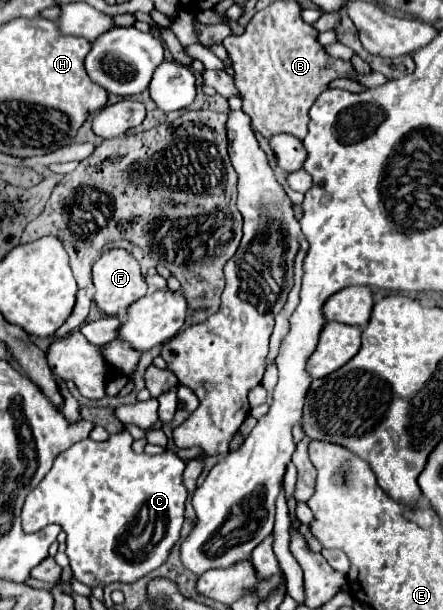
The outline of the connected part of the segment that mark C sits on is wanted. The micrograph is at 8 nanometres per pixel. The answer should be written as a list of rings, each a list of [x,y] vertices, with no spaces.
[[[125,430],[113,434],[105,442],[83,440],[61,452],[43,478],[43,482],[27,496],[23,506],[23,530],[37,532],[43,524],[59,524],[67,532],[67,556],[73,578],[93,586],[107,586],[111,582],[135,582],[149,572],[157,570],[169,558],[171,548],[177,544],[185,520],[185,500],[189,496],[183,484],[185,462],[165,450],[163,454],[135,454],[131,448],[131,434]]]

